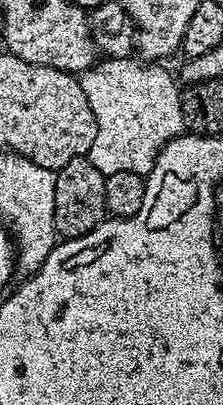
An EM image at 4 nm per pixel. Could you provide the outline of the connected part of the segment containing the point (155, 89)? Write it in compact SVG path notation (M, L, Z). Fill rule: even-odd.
M134 56L106 58L79 74L97 126L96 139L87 158L103 175L116 175L120 171L149 174L167 142L183 133L179 83L160 66L163 65Z

